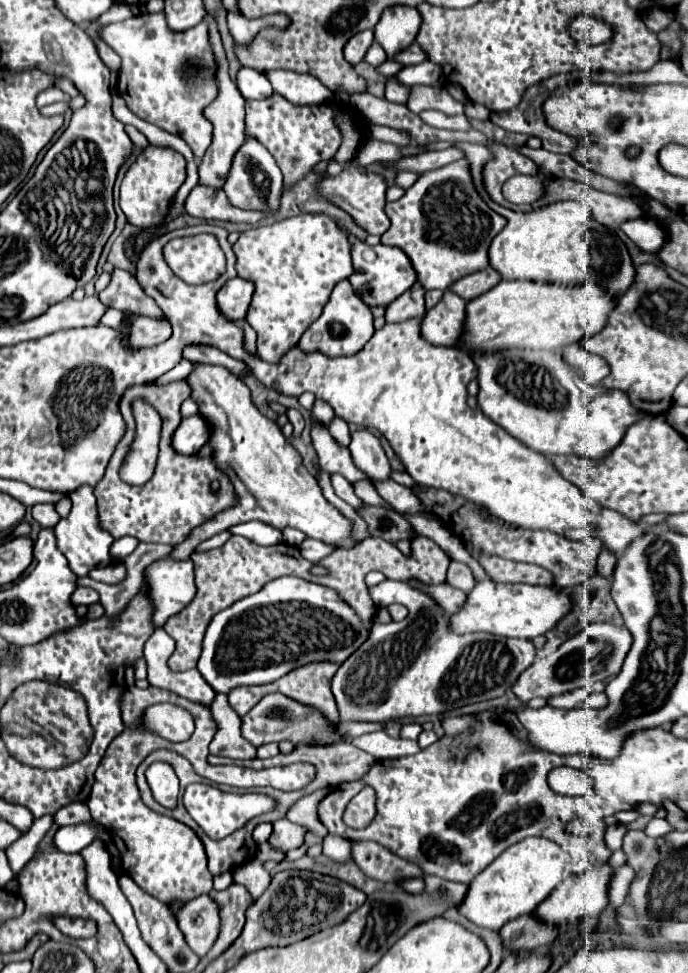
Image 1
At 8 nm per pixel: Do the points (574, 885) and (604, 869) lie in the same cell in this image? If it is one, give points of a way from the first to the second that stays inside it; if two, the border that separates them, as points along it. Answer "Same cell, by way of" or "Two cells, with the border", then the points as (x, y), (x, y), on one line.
Same cell, by way of (594, 888)

